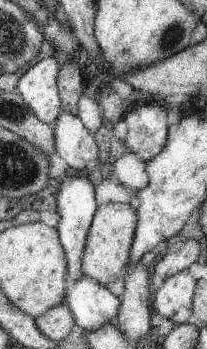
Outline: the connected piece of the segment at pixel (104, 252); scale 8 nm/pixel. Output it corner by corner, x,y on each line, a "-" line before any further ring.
103,204
93,216
87,244
81,256
81,272
85,278
101,284
107,288
107,284
115,282
121,270
129,266
129,248
133,244
133,232
137,224
137,212
131,204

